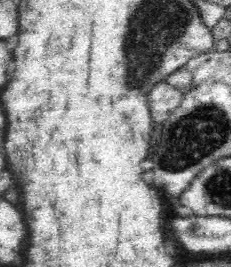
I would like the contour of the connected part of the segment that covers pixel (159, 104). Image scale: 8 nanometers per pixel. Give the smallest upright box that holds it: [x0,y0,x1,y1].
[148,81,184,123]

